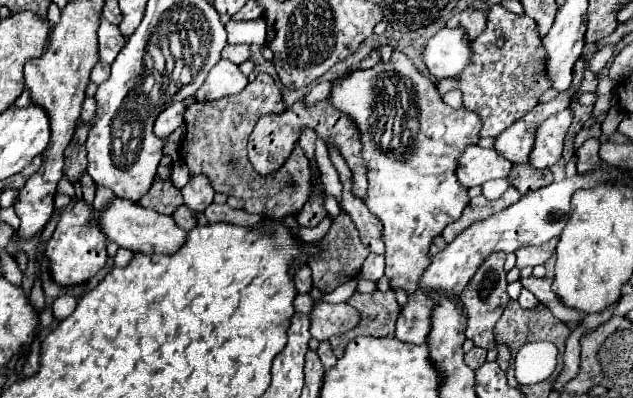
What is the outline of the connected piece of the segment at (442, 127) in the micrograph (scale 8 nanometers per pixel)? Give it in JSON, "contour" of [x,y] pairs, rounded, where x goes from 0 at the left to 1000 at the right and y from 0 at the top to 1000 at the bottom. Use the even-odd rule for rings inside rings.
{"contour":[[[622,126],[616,156],[597,156],[578,176],[550,181],[521,206],[521,241],[518,251],[531,276],[547,286],[569,332],[572,357],[572,397],[578,412],[578,447],[581,447],[581,482],[578,482],[578,518],[585,533],[603,558],[607,568],[607,613],[610,613],[610,693],[616,698],[619,724],[638,724],[651,739],[660,724],[660,698],[670,673],[679,663],[676,623],[689,593],[698,588],[698,573],[714,553],[727,548],[733,523],[742,508],[739,472],[733,472],[720,447],[724,397],[727,387],[758,352],[761,302],[749,276],[714,271],[708,266],[692,221],[679,196],[673,196],[654,156],[638,141],[638,131]],[[660,302],[660,332],[651,332],[648,307]]]}

